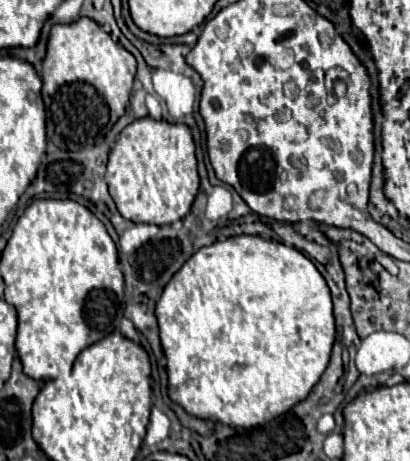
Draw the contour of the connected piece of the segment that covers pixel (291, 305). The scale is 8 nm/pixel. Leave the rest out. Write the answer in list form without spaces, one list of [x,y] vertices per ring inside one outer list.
[[[238,235],[198,249],[164,287],[154,315],[166,355],[168,397],[188,415],[228,427],[258,427],[288,413],[320,381],[336,339],[330,289],[298,249],[258,235]]]

